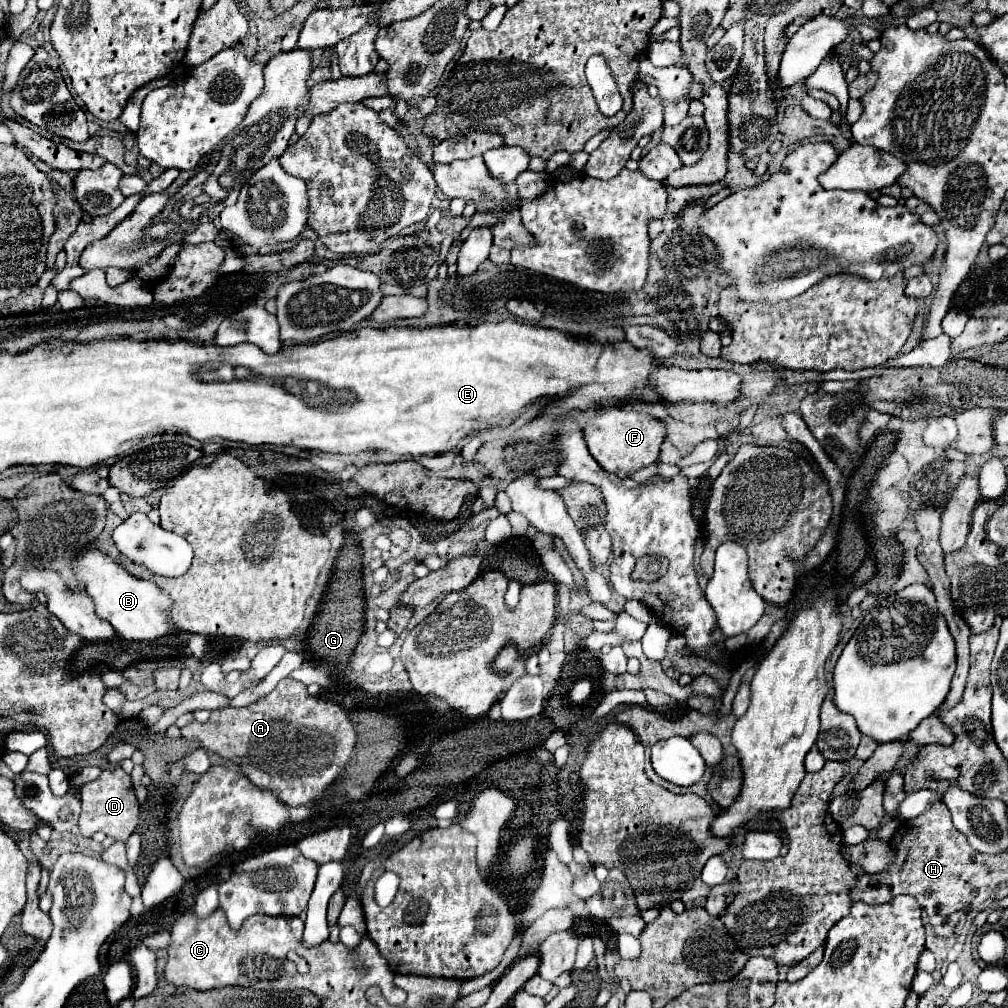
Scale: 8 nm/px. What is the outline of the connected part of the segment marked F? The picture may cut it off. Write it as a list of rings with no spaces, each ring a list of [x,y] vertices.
[[[626,404],[622,408],[614,406],[614,408],[594,410],[590,418],[590,426],[586,426],[584,430],[584,438],[590,454],[596,458],[596,462],[602,468],[606,468],[606,472],[626,478],[632,476],[636,470],[658,462],[660,446],[666,438],[666,426],[660,420],[650,418],[640,408]]]

